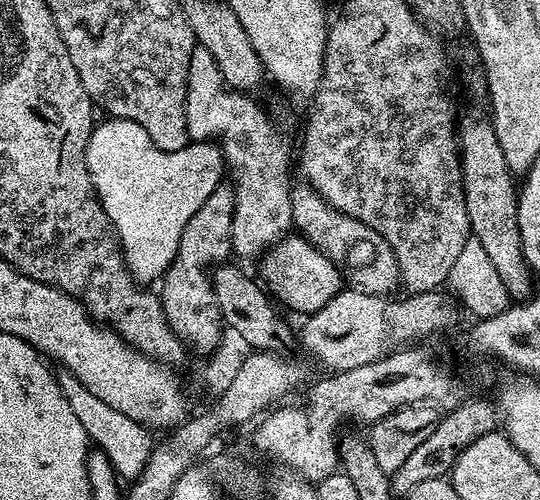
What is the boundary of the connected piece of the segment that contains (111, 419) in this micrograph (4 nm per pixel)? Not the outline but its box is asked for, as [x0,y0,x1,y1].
[56,369,154,483]

